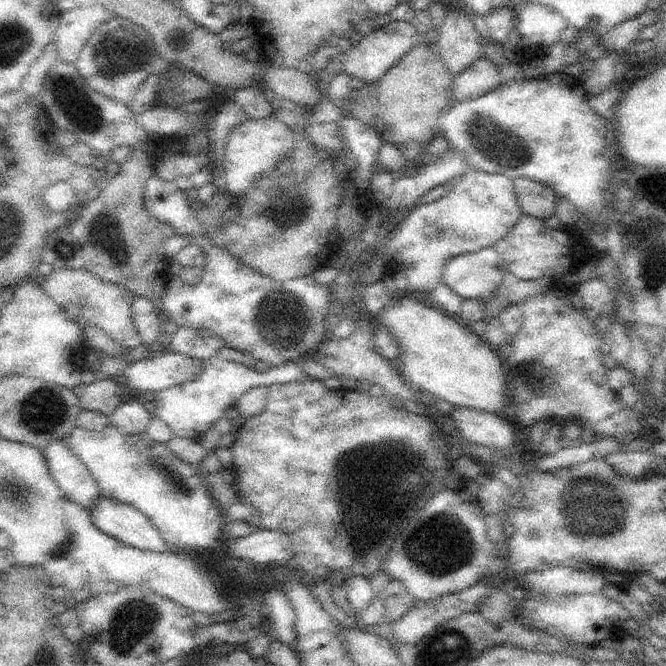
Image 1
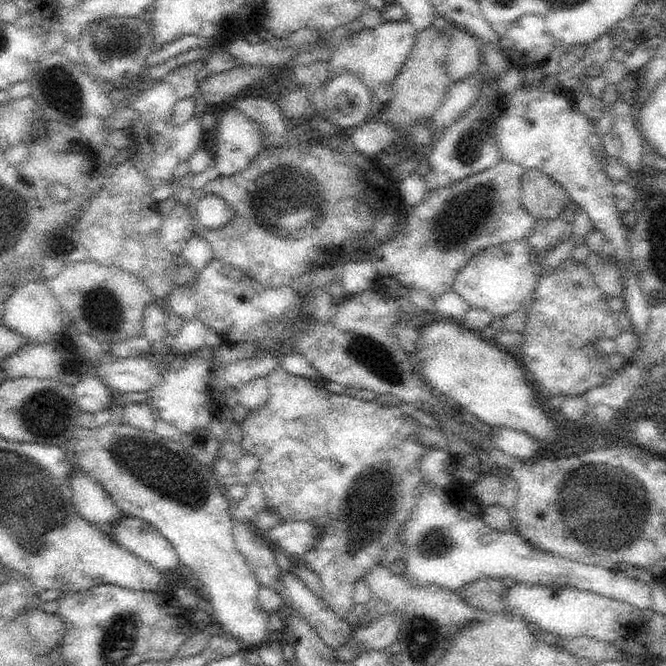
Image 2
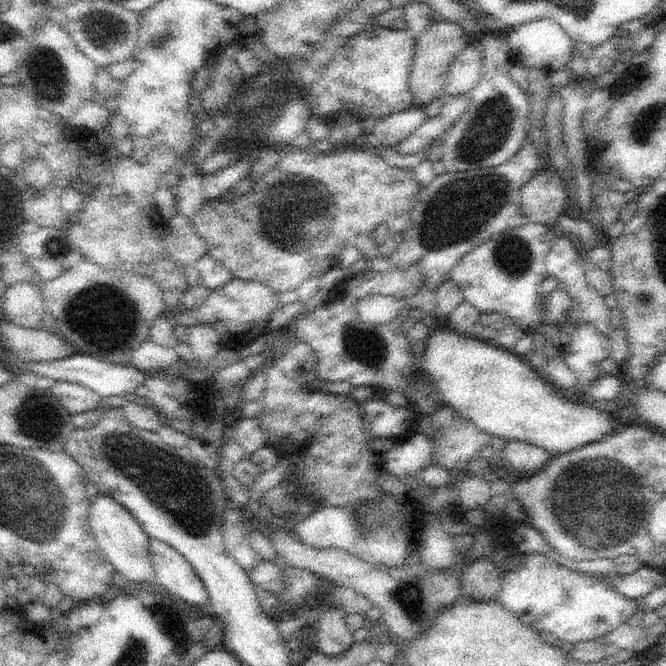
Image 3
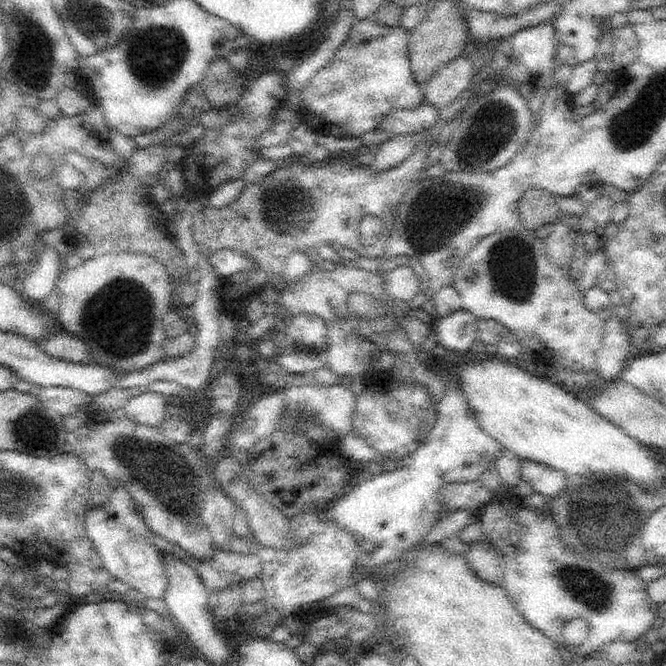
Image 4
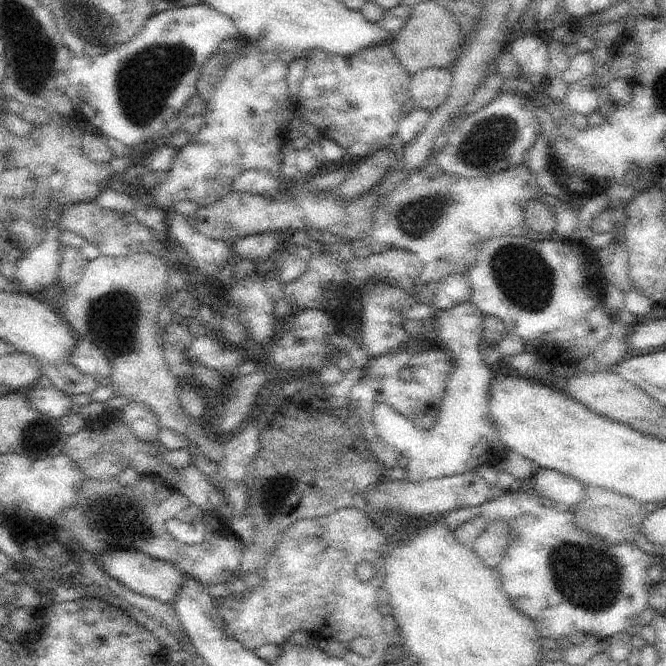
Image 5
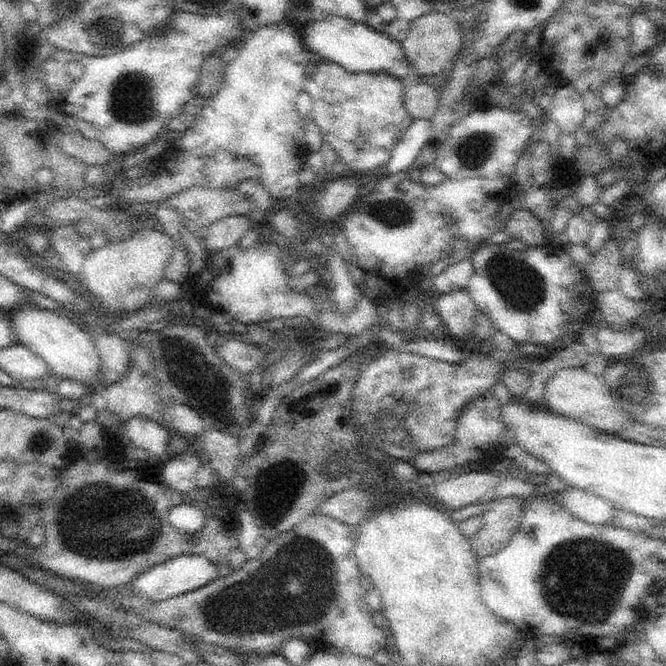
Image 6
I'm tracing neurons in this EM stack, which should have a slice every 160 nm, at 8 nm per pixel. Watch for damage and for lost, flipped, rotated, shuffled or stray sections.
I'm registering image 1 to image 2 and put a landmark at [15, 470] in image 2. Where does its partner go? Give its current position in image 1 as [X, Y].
[16, 473]

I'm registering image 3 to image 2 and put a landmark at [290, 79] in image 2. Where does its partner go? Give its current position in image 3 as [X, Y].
[289, 87]

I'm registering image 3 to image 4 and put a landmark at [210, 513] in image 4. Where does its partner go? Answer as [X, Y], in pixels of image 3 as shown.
[212, 519]

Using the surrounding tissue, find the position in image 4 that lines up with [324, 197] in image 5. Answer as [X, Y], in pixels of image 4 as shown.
[320, 200]

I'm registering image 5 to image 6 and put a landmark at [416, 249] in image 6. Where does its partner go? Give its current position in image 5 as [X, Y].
[416, 256]

